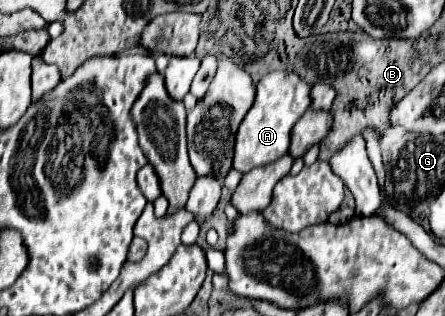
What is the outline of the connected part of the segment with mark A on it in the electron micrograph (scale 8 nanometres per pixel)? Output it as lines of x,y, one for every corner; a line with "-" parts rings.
287,71
267,73
257,83
255,103
249,109
249,113
245,115
245,119
237,131
237,139
235,139
233,167
237,171
247,173
253,167
269,165
289,151
291,129
311,105
309,91
311,91
311,87
307,81
303,81
297,73
287,73

